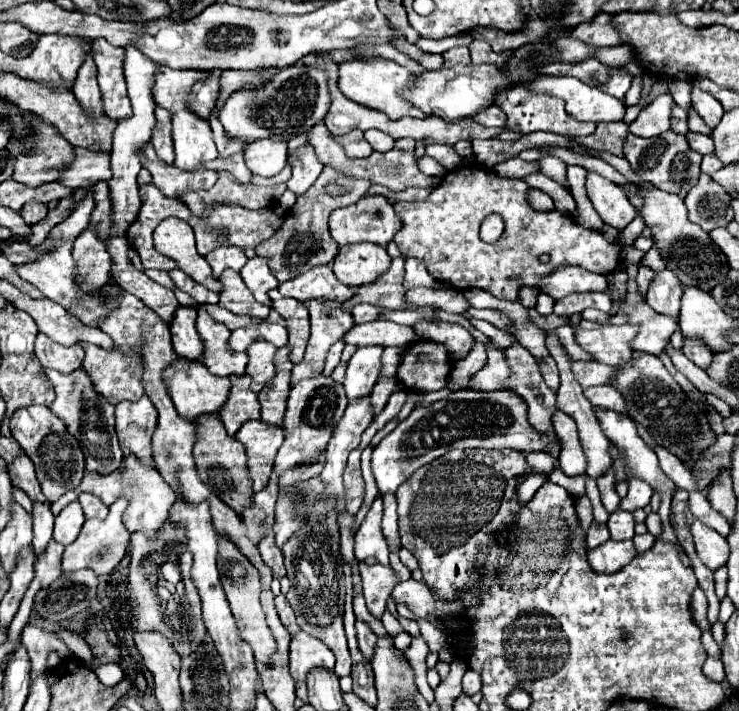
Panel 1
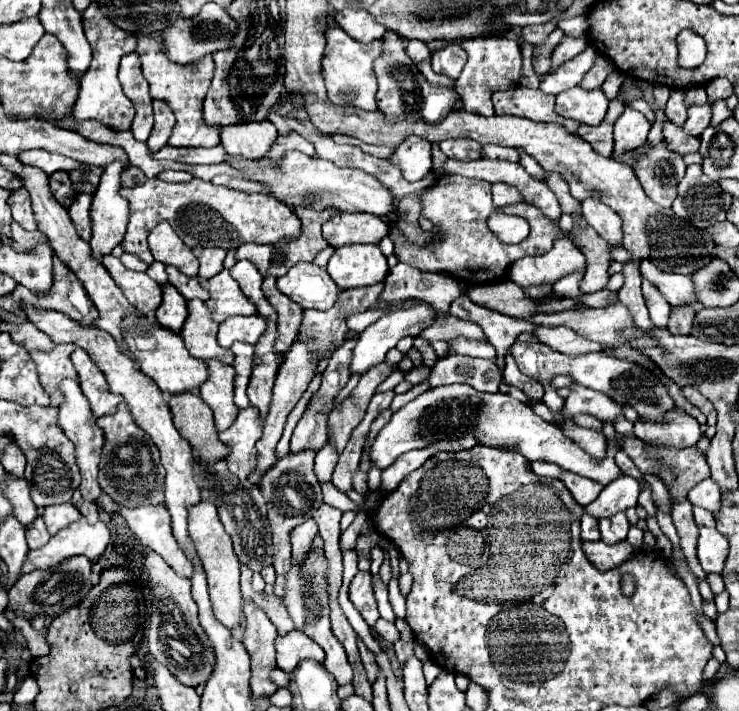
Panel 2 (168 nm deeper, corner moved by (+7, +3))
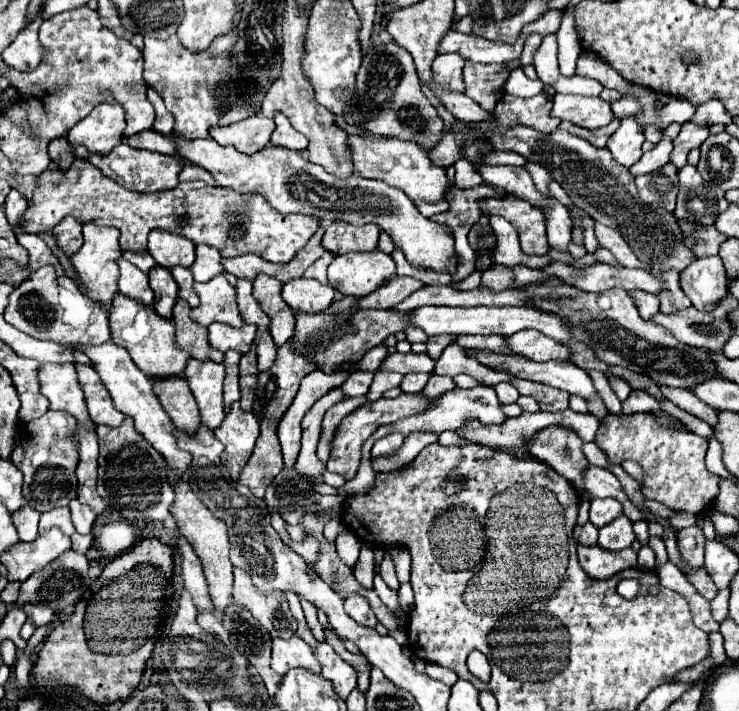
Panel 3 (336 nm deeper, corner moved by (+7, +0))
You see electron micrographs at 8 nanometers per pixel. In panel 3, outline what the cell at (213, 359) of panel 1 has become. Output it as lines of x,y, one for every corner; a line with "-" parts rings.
178,299
172,307
172,323
176,327
176,347
188,351
194,359
214,359
216,363
222,363
224,353
216,351
208,343
206,327
200,323
194,323
190,317
190,305
184,303
184,299

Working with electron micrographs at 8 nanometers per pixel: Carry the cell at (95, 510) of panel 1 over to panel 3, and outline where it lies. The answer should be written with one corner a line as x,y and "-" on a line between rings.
78,499
70,501
70,511
72,511
72,523
74,523
76,531
82,535
90,533
94,519
96,519
96,513
88,505
82,505

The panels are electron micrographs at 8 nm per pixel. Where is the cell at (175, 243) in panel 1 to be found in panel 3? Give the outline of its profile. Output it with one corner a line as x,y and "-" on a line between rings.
152,229
148,237
148,253
158,265
172,269
176,265
190,267
194,263
194,243
182,235

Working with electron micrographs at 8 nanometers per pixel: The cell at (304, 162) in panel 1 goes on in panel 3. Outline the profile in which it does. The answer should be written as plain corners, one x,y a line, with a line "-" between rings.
278,111
274,115
274,123
276,123
276,131
272,133
272,143
274,145
294,149
294,151
304,151
308,147
308,139
292,127
292,123
288,121
286,115
282,115

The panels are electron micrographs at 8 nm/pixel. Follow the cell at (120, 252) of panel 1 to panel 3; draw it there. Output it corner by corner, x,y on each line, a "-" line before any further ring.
118,259
120,267
120,279
118,279
118,291
122,295
128,295
140,303
154,303
154,291
148,285
148,275
140,271
136,265
128,263
126,259

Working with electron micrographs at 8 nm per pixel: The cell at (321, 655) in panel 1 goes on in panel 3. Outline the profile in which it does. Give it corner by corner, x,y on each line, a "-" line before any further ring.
294,635
292,639
274,639
272,641
272,669
278,675
286,675
286,671
294,667
304,667
314,673
320,673
318,659
298,635

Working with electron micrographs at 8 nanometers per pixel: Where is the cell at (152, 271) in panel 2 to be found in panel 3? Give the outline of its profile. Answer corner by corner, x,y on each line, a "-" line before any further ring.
124,251
124,257
130,261
130,263
134,263
134,265
140,265
140,269
144,271
144,273
148,273
154,265
156,265
156,261
152,259
152,255
148,253
148,251
144,251
144,253
134,253
134,251

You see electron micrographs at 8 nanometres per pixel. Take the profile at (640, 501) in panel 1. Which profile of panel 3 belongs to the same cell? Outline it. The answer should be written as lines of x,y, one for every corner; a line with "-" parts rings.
592,499
590,501
590,523
594,527
604,527
622,515
622,503
616,499

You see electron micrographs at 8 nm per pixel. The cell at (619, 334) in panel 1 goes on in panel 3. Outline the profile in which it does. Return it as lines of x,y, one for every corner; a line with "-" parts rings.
518,331
514,335
504,337
508,347
516,353
522,355
530,361
550,361
550,359
568,359
570,351
562,343
542,335
540,331

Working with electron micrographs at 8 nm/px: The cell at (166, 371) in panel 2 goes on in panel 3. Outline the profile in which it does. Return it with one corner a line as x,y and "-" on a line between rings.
116,295
112,301
112,309
108,313
110,317
110,331
112,341
124,347
132,361
138,365
142,373
148,377
170,377
170,375
182,375
186,367
186,359
190,359
188,351
182,351
174,347
174,325
160,317
154,307
142,305
126,295

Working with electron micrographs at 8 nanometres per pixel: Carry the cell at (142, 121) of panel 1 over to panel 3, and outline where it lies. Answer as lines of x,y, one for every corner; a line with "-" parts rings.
94,223
84,225
84,245
70,257
74,273
78,277
78,287
84,295
88,295
92,301
100,303
102,307
110,305
114,295
118,293
116,281
118,281
118,265
116,261
122,257
122,249
118,243
120,233
114,227
96,227

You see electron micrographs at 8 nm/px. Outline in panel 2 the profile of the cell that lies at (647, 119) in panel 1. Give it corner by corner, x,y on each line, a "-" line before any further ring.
626,106
622,116
614,124
614,150
626,152
626,150
642,146
648,138
650,128
652,124
646,120
642,112

